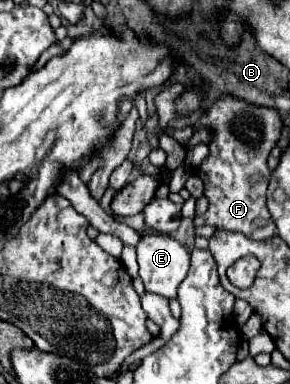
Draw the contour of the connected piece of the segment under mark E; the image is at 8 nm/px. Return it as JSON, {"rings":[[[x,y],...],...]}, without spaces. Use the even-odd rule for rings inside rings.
{"rings":[[[160,233],[140,235],[136,253],[146,291],[174,299],[178,283],[188,275],[190,253],[174,237]]]}

